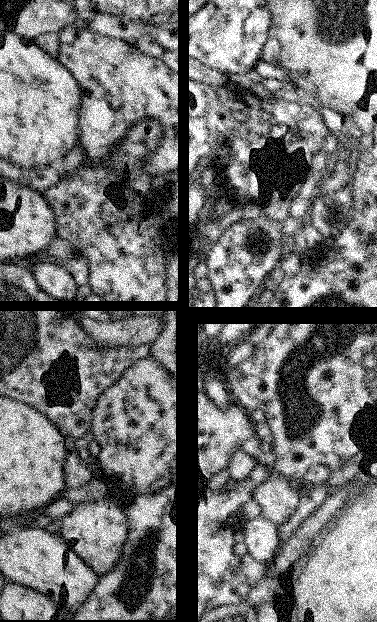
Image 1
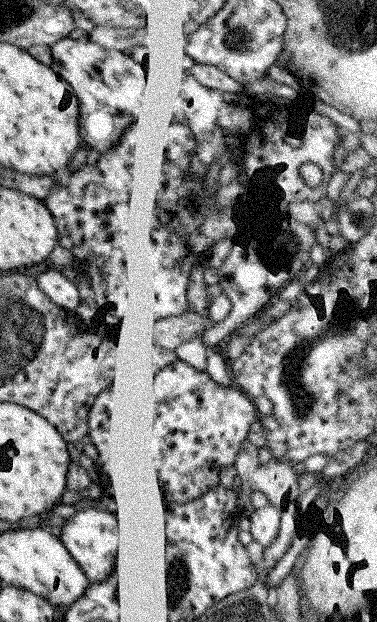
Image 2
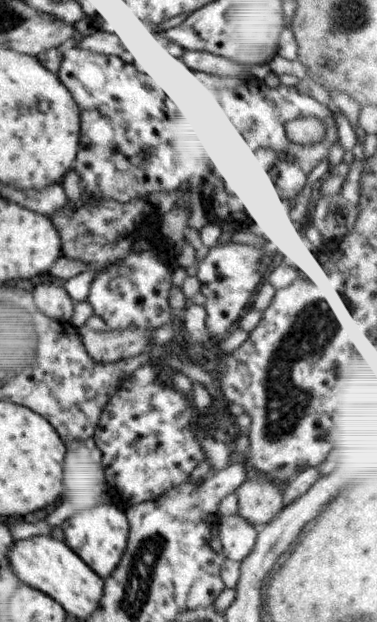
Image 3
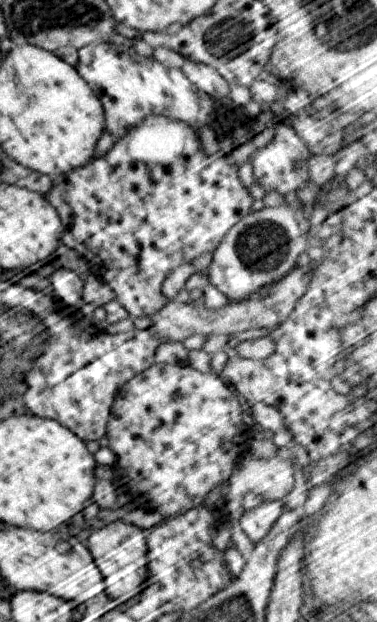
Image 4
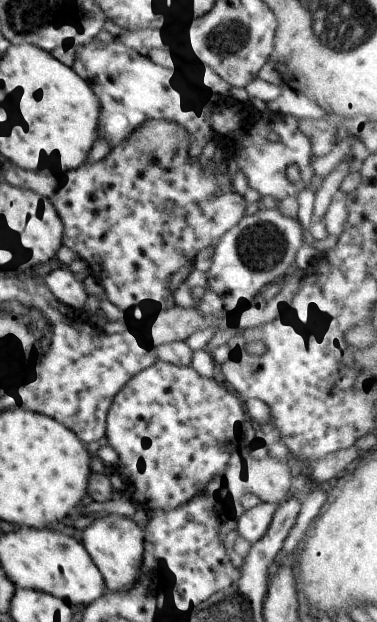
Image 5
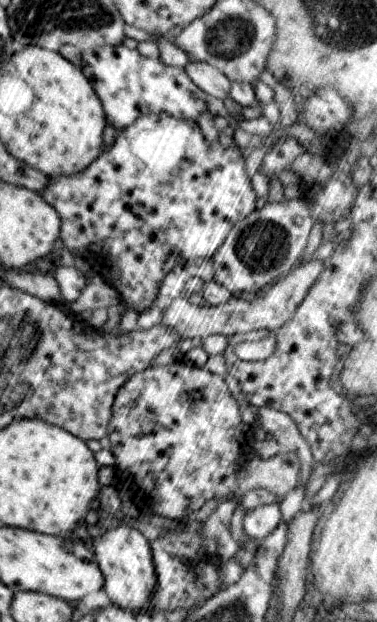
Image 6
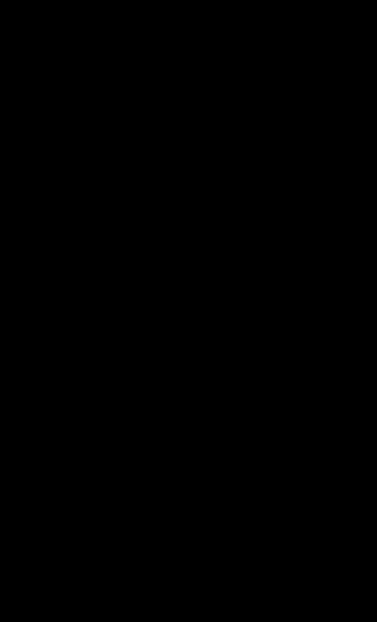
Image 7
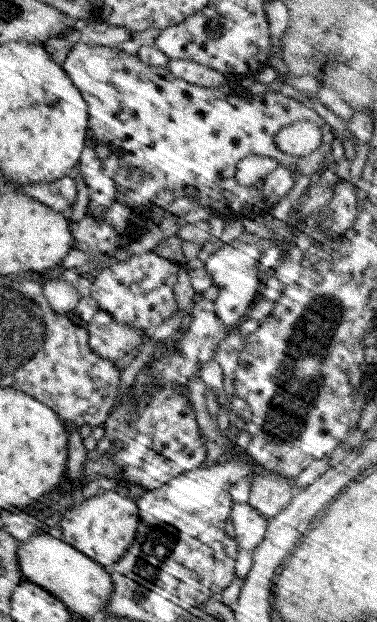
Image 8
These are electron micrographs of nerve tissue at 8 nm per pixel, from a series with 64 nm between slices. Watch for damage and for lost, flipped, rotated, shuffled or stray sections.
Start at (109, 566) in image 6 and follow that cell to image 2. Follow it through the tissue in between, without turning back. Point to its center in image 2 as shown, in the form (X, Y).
(94, 538)

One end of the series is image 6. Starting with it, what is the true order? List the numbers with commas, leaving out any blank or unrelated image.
6, 4, 5, 2, 1, 3, 8

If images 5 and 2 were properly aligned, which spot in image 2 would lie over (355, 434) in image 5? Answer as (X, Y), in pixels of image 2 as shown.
(363, 434)

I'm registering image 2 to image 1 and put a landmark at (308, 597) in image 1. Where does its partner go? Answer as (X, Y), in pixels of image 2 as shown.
(308, 584)

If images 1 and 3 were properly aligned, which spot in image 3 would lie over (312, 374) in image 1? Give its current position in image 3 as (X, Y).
(298, 366)

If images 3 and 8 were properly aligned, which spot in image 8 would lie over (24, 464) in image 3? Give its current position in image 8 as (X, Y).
(30, 459)

